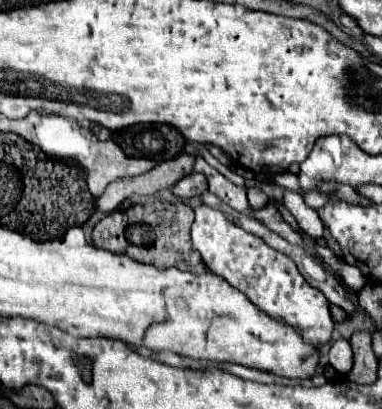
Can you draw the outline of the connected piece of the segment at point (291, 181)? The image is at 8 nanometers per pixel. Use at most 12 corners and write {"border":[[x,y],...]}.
{"border":[[276,174],[273,181],[285,189],[301,192],[299,176]]}

